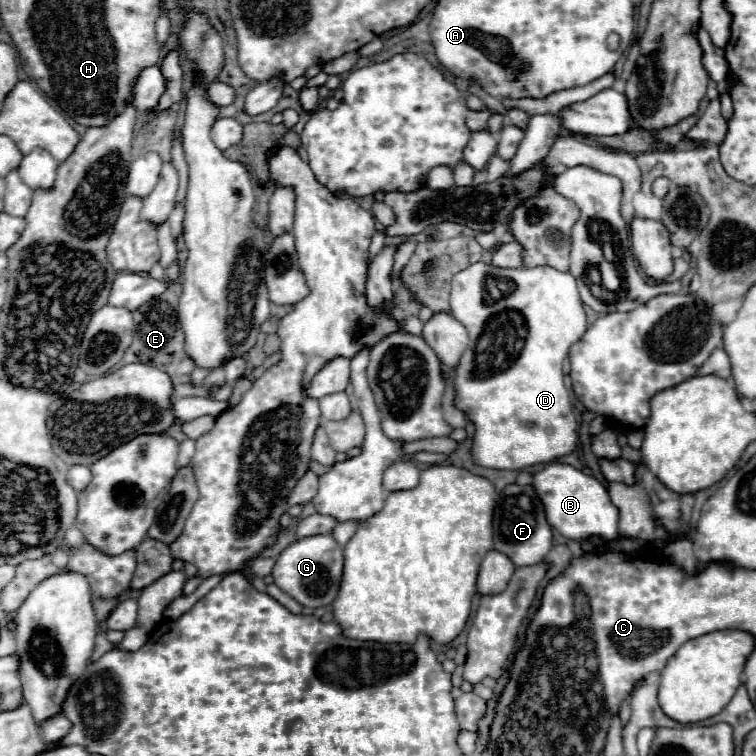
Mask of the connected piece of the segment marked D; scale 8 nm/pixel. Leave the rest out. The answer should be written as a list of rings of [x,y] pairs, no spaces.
[[[471,264],[463,272],[455,274],[451,280],[451,314],[467,328],[469,332],[469,346],[463,352],[459,364],[453,368],[451,378],[453,378],[453,390],[455,390],[455,408],[465,412],[465,416],[473,422],[475,426],[475,436],[473,436],[473,446],[471,446],[471,456],[473,462],[485,468],[501,468],[501,470],[523,470],[533,464],[549,464],[555,462],[561,456],[571,454],[577,448],[577,426],[575,426],[575,414],[573,414],[573,404],[571,396],[565,388],[565,376],[563,376],[563,360],[569,354],[569,348],[585,334],[587,330],[587,316],[583,310],[583,302],[577,292],[577,282],[571,278],[569,272],[557,272],[549,266],[539,266],[535,270],[523,270],[523,268],[495,268],[491,264]]]

